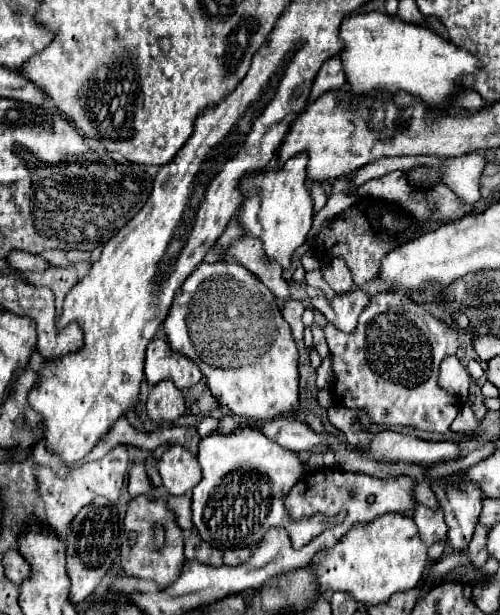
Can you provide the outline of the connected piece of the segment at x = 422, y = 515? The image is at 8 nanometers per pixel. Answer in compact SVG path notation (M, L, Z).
M418 504L412 518L414 518L414 522L418 526L418 534L426 546L434 544L436 540L446 540L446 524L442 518L442 508L430 510L430 508Z

